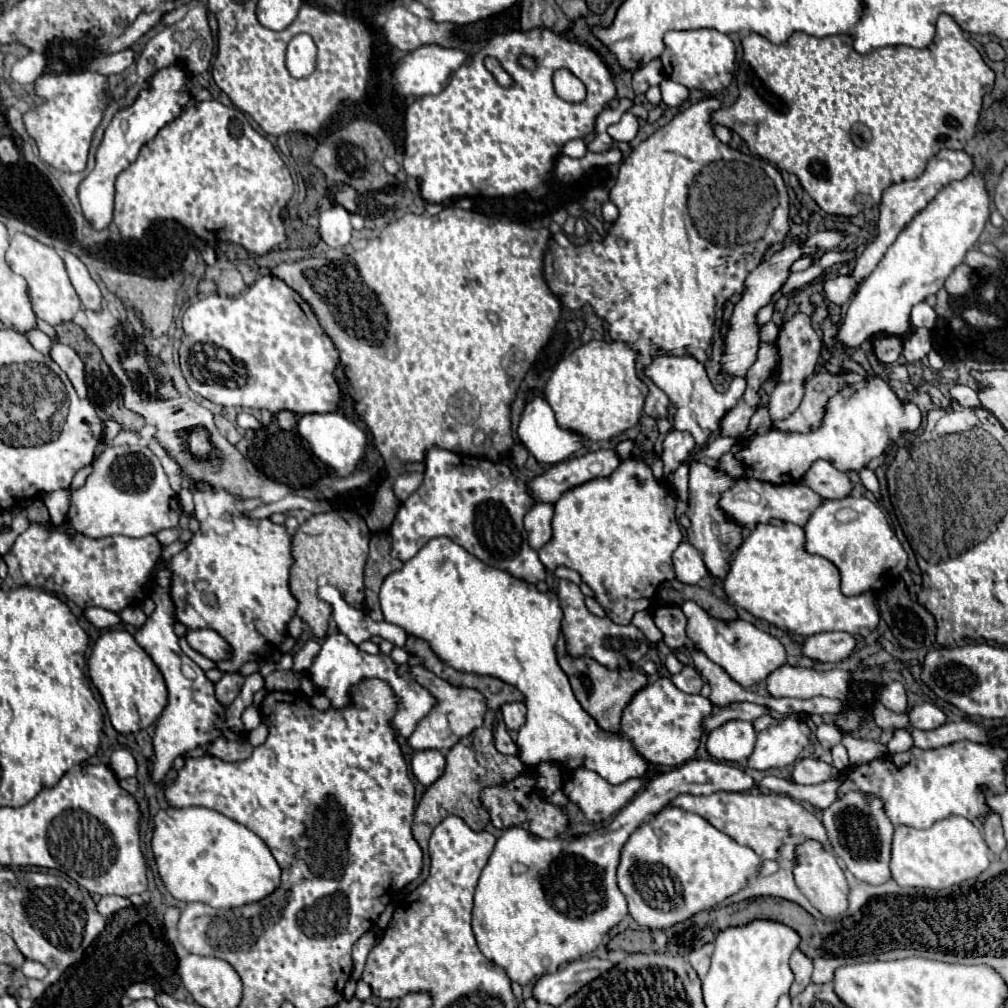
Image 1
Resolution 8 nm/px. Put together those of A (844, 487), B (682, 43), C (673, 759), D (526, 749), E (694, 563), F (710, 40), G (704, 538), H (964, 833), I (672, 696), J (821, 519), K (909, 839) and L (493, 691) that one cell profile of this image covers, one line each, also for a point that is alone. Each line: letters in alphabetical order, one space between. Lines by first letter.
A
B F
C I
D
E
G
H K
J
L

